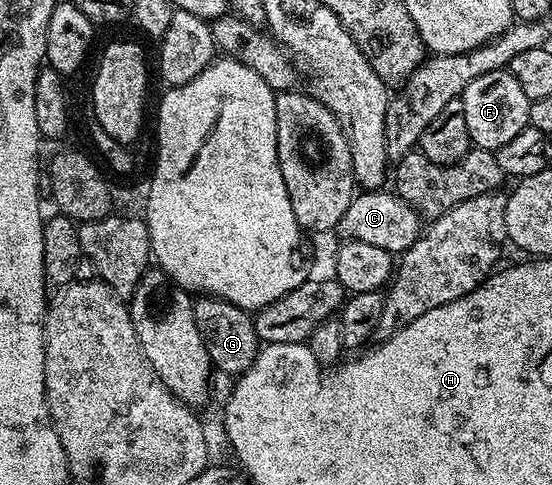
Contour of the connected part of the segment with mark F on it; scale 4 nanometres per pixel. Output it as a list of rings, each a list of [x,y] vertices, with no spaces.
[[[510,68],[489,71],[485,75],[477,75],[469,87],[465,87],[462,95],[465,107],[465,124],[469,126],[469,139],[476,149],[492,151],[505,147],[509,139],[521,135],[521,131],[531,124],[529,111],[531,101],[521,91],[517,79],[513,79]]]

